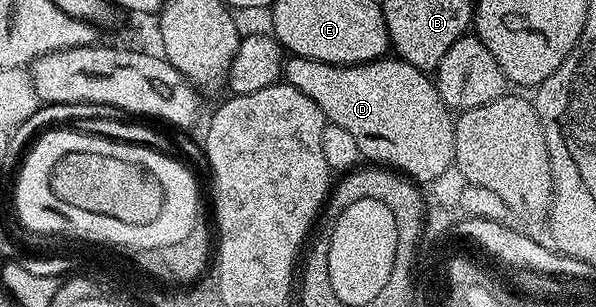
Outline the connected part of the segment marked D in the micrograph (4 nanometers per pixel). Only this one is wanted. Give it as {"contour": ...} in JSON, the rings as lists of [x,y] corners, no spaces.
{"contour":[[[292,55],[282,63],[283,82],[306,93],[328,123],[346,129],[358,141],[365,160],[387,165],[413,180],[438,178],[456,158],[453,112],[440,99],[435,82],[397,57],[371,59],[369,63],[323,63]]]}

